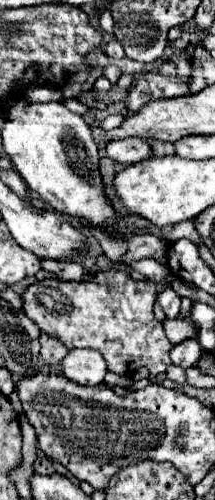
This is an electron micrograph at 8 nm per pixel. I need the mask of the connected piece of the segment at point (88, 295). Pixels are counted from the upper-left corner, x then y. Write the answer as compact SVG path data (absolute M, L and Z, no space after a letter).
M101 272L91 282L39 280L29 286L21 298L25 314L41 332L59 338L69 350L99 350L109 372L127 374L129 366L131 372L147 366L147 370L157 376L171 364L169 352L173 344L167 340L161 322L155 320L155 284L151 280L147 280L147 284L135 282L127 272Z

